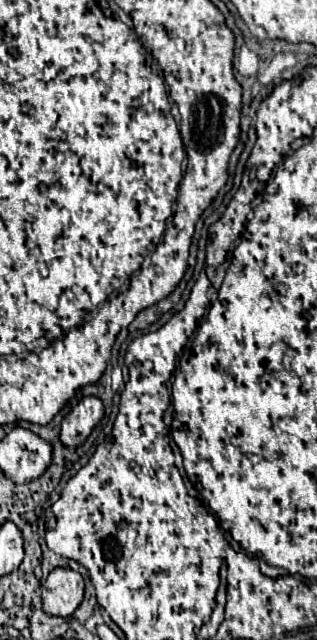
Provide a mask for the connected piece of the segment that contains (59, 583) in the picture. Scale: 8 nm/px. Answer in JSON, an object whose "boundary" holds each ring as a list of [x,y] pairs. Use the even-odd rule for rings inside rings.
{"boundary":[[[54,568],[42,584],[44,612],[52,616],[70,616],[84,598],[84,580],[70,568]]]}

